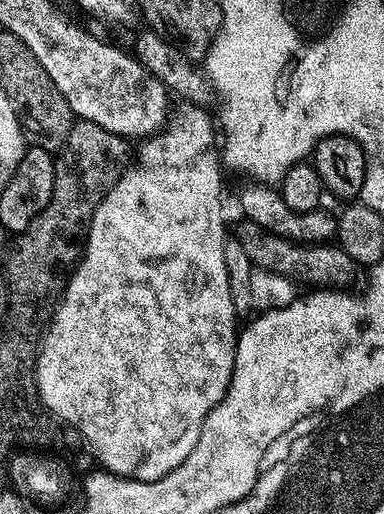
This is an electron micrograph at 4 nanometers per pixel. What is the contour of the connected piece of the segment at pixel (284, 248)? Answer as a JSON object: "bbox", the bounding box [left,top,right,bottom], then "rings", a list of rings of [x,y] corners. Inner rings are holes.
{"bbox":[237,221,353,288],"rings":[[[240,221],[237,239],[255,268],[277,272],[296,284],[308,282],[311,288],[343,288],[351,278],[353,263],[350,256],[335,244],[308,244],[295,242],[281,234],[274,234],[256,222]]]}

